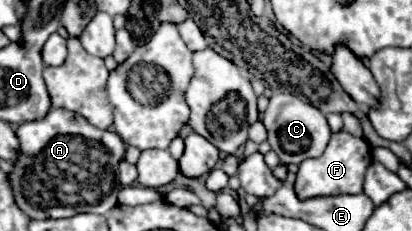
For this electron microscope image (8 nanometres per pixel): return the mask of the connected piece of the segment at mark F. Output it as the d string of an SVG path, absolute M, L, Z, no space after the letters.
M335 132L329 140L327 150L319 158L307 158L301 162L295 182L299 198L313 196L337 196L337 194L359 194L363 192L365 168L371 164L371 146L363 138L355 138L349 132Z

